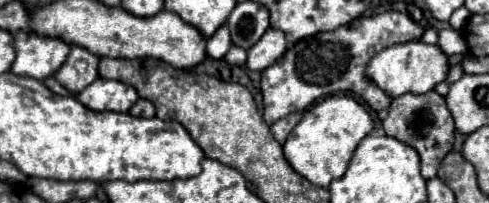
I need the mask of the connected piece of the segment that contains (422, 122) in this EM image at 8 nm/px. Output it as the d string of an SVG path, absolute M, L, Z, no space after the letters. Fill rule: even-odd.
M434 90L426 94L402 94L394 98L388 108L388 118L382 122L382 126L388 136L412 146L418 152L422 162L422 176L426 180L436 176L440 162L454 146L454 132L456 132L454 118L446 108L446 100Z

